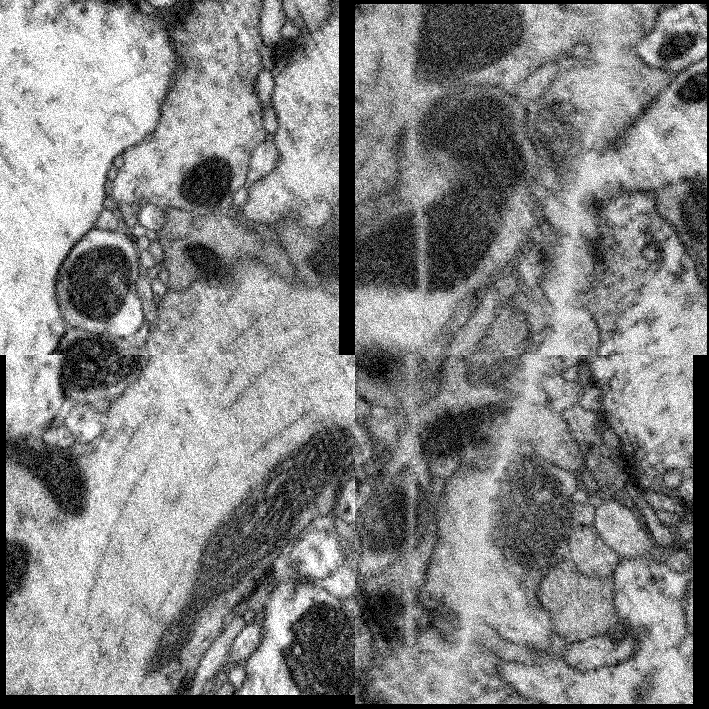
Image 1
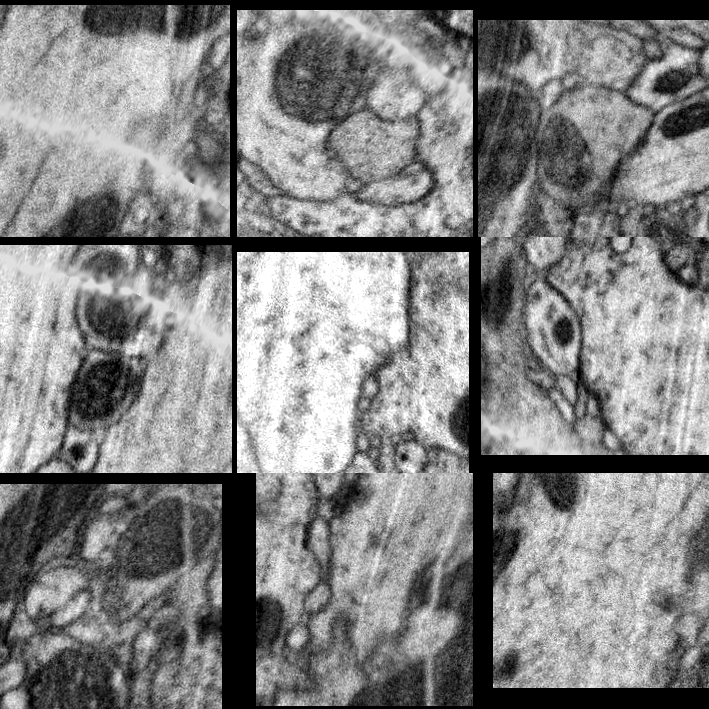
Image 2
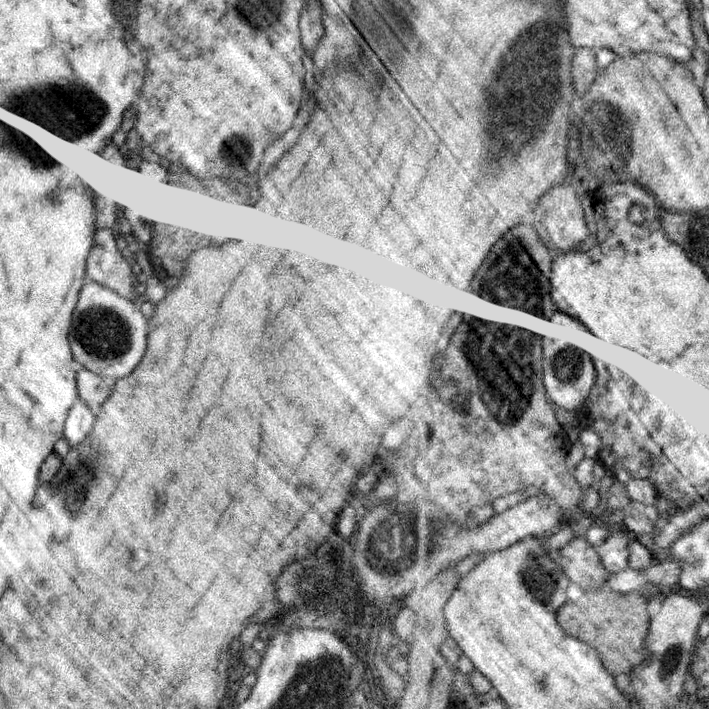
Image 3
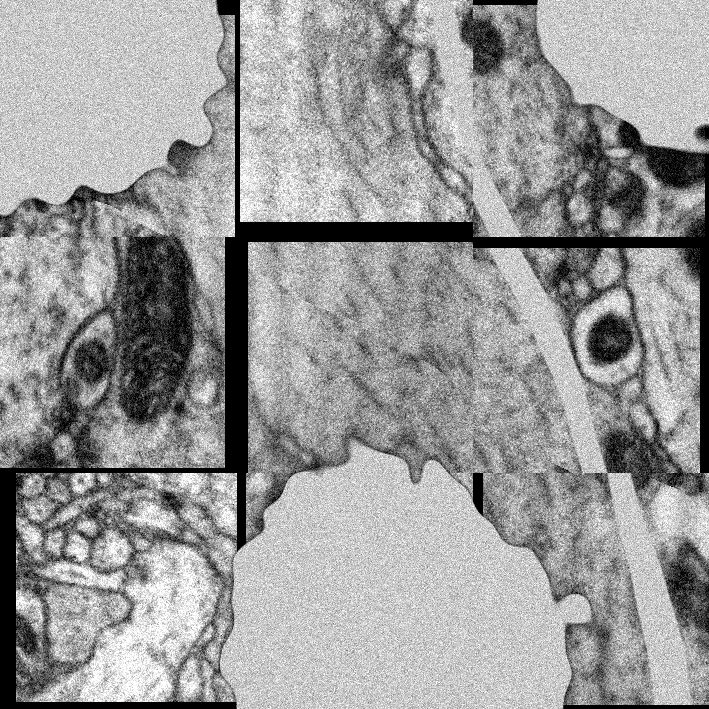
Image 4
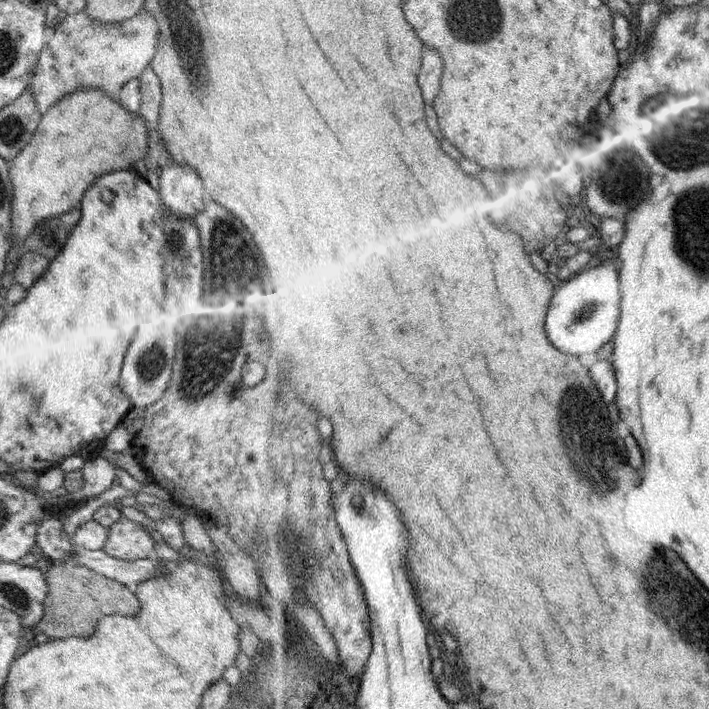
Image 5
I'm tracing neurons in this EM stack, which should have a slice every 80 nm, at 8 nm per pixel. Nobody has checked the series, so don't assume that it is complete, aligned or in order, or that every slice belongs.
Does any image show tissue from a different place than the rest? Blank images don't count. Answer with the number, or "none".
none

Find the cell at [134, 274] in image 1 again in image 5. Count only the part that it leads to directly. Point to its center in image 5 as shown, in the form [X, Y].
[583, 312]

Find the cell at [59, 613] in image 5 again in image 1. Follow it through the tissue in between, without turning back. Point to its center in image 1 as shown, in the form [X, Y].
[579, 608]

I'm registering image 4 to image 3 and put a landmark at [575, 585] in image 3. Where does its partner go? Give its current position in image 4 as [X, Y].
[113, 573]

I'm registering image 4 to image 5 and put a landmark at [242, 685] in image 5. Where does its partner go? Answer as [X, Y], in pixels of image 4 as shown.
[218, 637]

